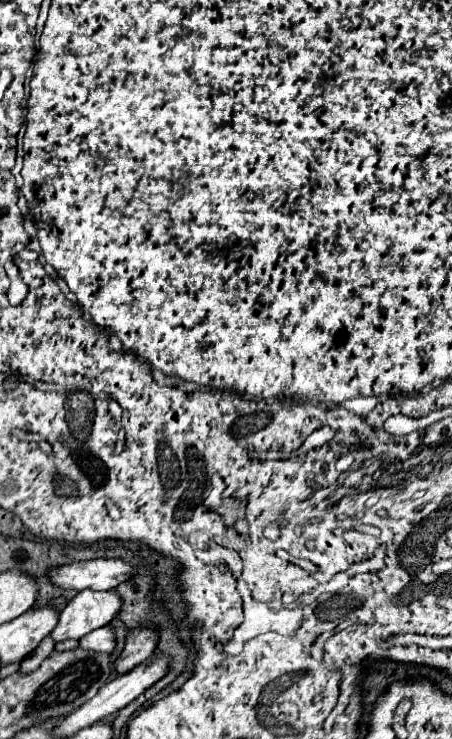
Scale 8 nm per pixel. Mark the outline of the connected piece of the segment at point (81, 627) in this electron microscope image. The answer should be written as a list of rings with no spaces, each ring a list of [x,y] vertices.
[[[82,590],[70,604],[64,606],[64,610],[60,610],[56,630],[50,632],[50,638],[54,642],[70,638],[80,640],[88,632],[106,626],[116,616],[120,606],[120,596],[116,592]]]

